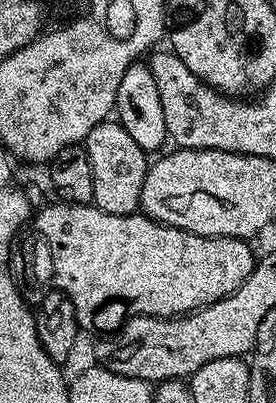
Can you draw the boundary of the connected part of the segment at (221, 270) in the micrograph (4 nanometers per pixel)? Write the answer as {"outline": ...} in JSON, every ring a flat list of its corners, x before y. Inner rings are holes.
{"outline":[[49,201,40,208,40,229,46,234,46,249,51,253,51,267,57,281,62,282,61,290,71,297,73,303,79,303,79,307,85,307,77,314,77,319,89,319,89,307,95,303,105,303,105,297,119,297,125,299,125,303,133,303,134,315,154,316,180,316,205,307,209,303,219,301,225,295,239,289,241,282,251,273,255,254,248,247,250,245,244,238,233,239,231,236,199,236,195,233,185,232,181,228,169,227,165,223,157,222,144,213,131,215,116,215,115,213,103,213,98,207,87,203,67,203,64,201]]}

